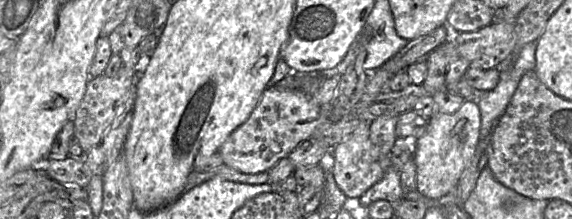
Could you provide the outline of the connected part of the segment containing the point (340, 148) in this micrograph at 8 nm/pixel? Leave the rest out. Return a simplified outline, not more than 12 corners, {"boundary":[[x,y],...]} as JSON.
{"boundary":[[362,122],[333,149],[335,181],[361,197],[389,165]]}

